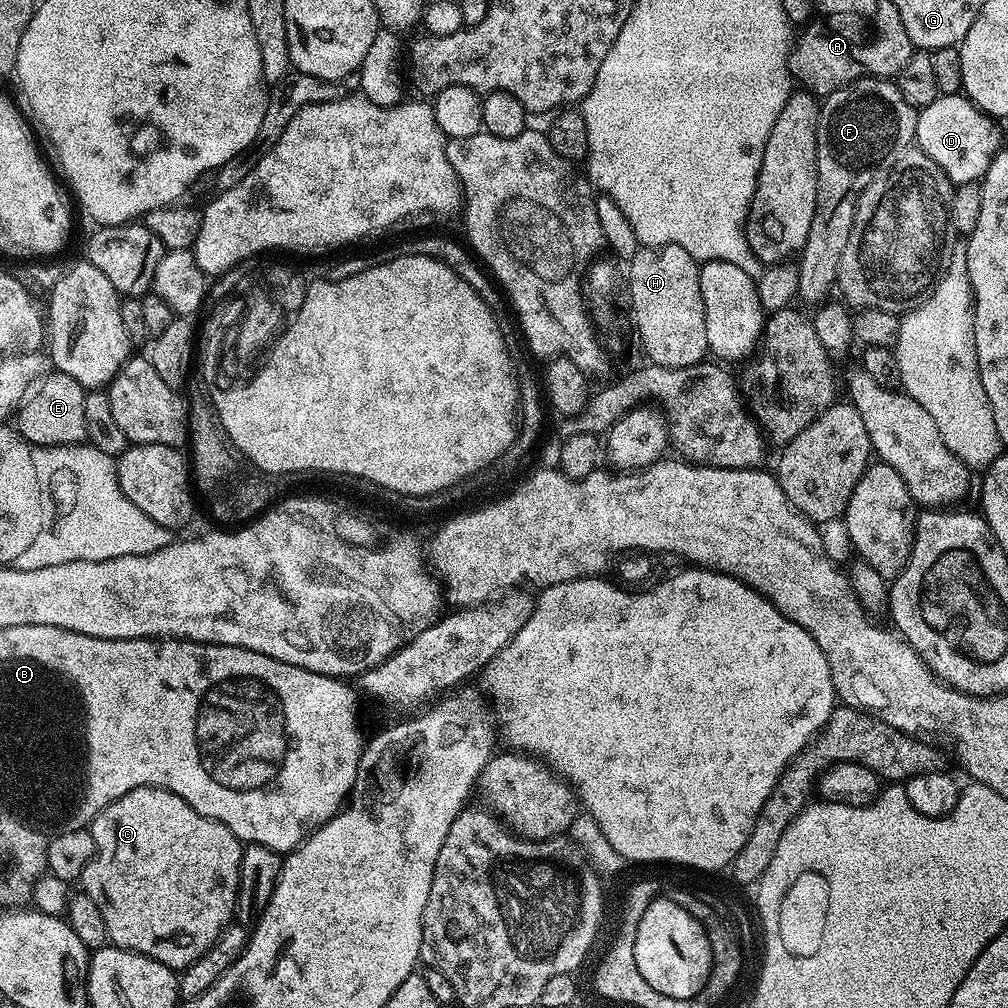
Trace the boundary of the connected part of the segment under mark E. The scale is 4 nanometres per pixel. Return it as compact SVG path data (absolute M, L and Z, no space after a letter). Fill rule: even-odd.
M55 370L40 376L26 389L15 409L14 427L31 444L53 448L63 444L83 444L86 434L86 389L74 378Z

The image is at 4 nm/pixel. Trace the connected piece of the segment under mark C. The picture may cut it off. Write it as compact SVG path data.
M145 786L130 790L116 800L105 803L103 810L92 819L90 831L94 838L96 853L92 855L92 860L84 871L82 891L90 898L94 898L94 906L98 906L98 910L102 914L102 922L108 931L109 941L117 949L131 952L137 956L149 956L152 960L162 962L167 968L183 970L193 964L202 954L206 954L206 950L210 950L210 946L224 933L224 929L233 923L236 895L238 894L238 874L240 873L244 844L222 822L198 814L198 810L194 810L186 801L178 798L178 794L174 794L170 790Z

